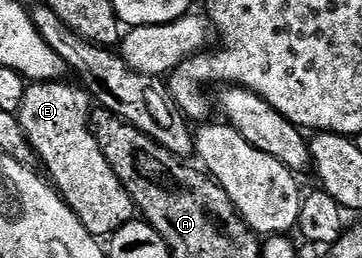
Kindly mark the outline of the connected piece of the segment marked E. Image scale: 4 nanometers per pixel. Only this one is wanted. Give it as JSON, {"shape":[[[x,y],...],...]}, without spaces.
{"shape":[[[68,80],[52,82],[34,82],[26,85],[23,104],[19,111],[22,129],[24,130],[39,162],[49,169],[48,177],[58,194],[66,204],[77,213],[77,219],[98,240],[108,239],[119,228],[134,221],[135,207],[129,190],[121,183],[119,176],[112,170],[107,156],[100,150],[90,126],[91,95],[88,89],[72,86]]]}

